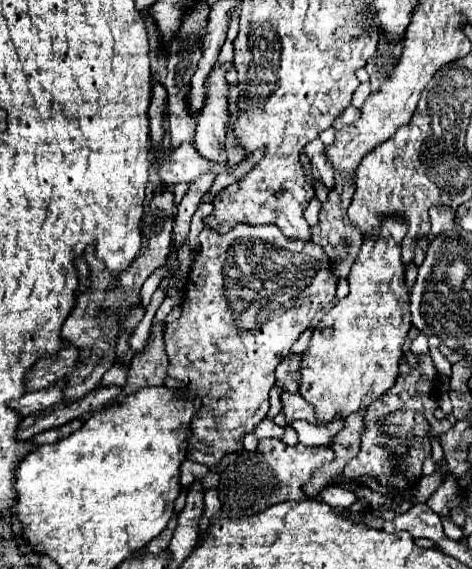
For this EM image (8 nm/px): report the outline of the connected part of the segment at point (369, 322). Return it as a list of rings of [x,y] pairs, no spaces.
[[[392,216],[380,224],[378,238],[362,242],[348,274],[350,294],[322,318],[302,354],[298,394],[312,404],[316,420],[322,424],[366,410],[398,378],[402,342],[410,330],[410,296],[400,260],[406,228],[402,218]]]

